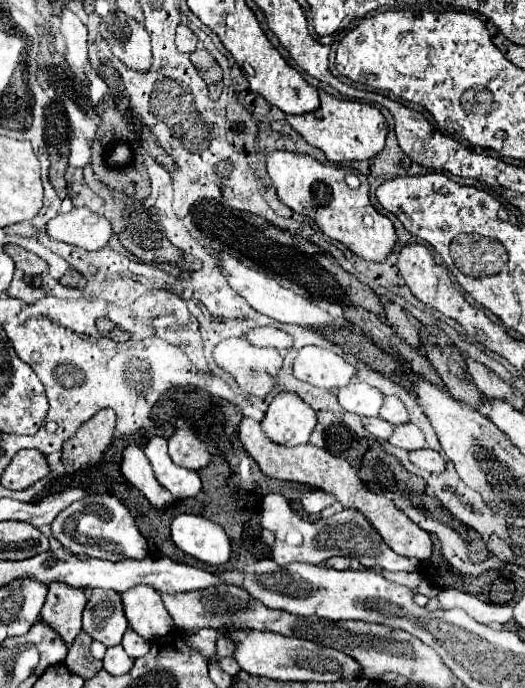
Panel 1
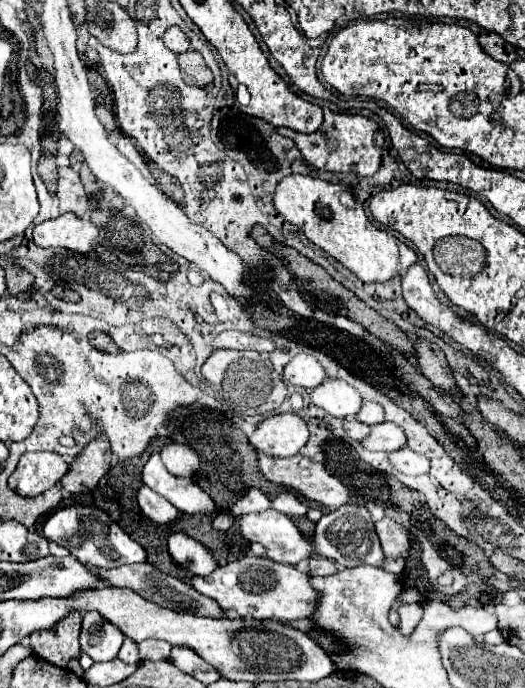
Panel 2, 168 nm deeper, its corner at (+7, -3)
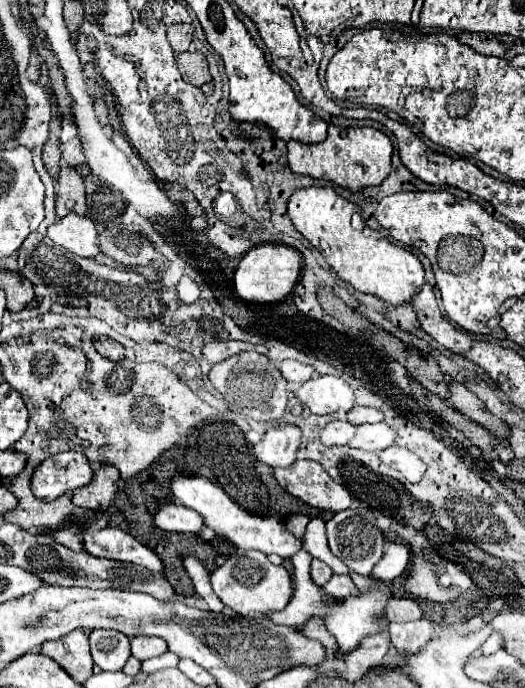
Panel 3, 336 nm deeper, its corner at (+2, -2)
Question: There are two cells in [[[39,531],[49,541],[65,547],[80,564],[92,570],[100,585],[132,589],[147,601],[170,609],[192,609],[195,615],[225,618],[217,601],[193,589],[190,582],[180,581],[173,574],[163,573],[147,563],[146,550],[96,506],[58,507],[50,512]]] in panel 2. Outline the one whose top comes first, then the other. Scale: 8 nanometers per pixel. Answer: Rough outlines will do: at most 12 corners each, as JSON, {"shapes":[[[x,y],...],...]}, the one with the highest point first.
{"shapes":[[[96,506],[57,508],[39,529],[87,568],[147,562]],[[150,563],[91,567],[100,585],[170,609],[225,618],[217,601]]]}

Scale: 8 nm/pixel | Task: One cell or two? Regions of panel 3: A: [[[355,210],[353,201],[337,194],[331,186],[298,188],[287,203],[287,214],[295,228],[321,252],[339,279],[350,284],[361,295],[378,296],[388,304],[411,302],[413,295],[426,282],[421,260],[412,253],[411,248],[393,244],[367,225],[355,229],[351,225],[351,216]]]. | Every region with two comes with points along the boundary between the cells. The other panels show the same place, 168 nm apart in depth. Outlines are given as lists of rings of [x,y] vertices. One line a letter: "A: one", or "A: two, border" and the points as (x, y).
A: one

